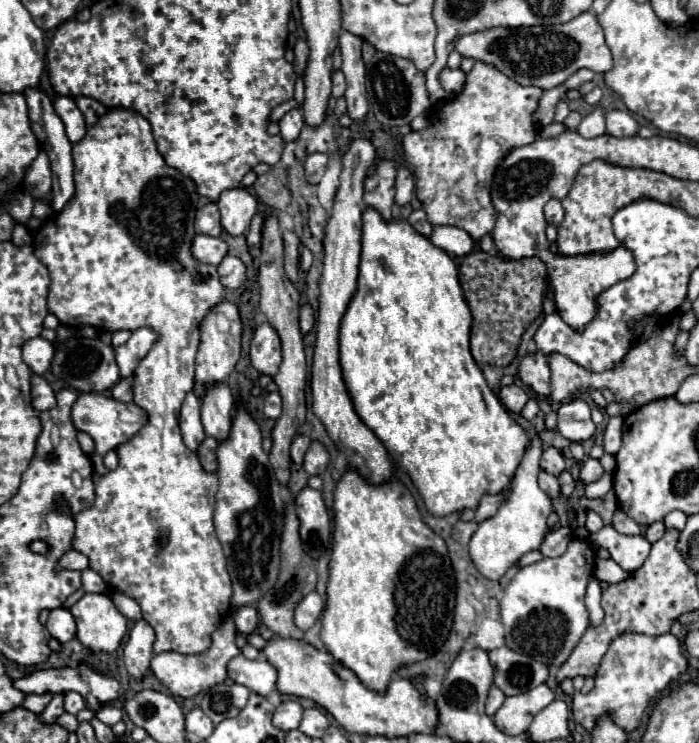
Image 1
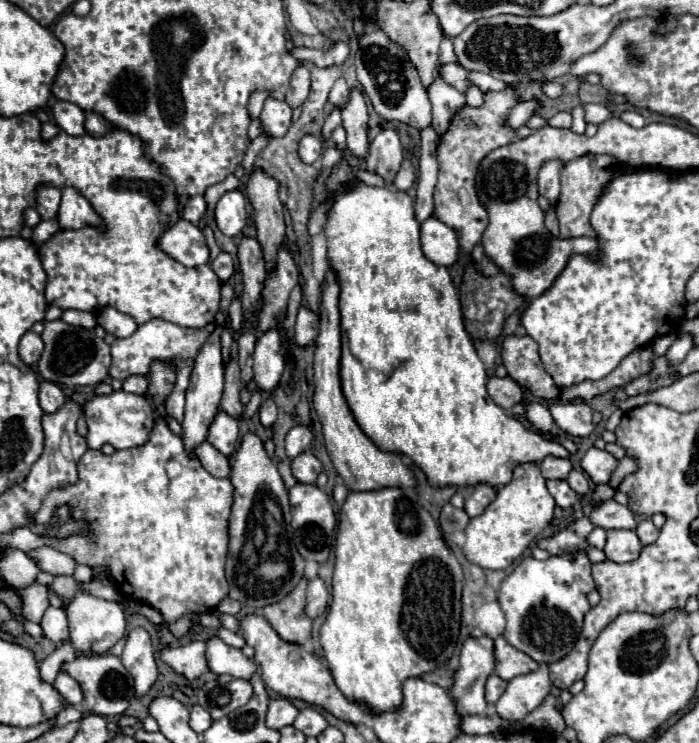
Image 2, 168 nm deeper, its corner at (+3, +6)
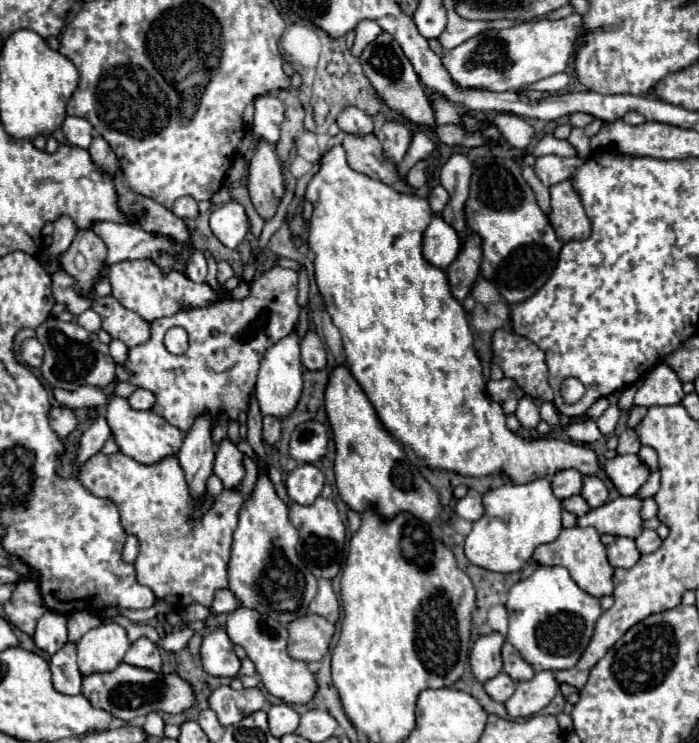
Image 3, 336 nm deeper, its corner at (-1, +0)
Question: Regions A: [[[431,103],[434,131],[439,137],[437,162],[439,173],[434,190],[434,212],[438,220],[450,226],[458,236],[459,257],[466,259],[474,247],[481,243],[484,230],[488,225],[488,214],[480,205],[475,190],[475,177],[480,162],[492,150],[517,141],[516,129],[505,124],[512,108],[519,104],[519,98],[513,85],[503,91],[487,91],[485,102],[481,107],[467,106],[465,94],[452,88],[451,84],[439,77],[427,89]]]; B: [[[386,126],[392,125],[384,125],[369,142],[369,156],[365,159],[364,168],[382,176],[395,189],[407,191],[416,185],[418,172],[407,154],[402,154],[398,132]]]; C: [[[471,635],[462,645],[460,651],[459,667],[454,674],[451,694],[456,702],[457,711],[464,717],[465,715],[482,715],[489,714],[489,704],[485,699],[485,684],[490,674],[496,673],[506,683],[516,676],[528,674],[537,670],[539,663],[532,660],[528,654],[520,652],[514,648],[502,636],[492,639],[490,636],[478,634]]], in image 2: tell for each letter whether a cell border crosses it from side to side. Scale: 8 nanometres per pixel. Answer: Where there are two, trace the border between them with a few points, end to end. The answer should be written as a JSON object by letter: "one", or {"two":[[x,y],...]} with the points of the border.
{"A":{"two":[[466,105],[452,118],[449,128],[441,139]]},"B":{"two":[[406,156],[395,173],[391,184]]},"C":{"two":[[494,639],[494,656],[495,672]]}}

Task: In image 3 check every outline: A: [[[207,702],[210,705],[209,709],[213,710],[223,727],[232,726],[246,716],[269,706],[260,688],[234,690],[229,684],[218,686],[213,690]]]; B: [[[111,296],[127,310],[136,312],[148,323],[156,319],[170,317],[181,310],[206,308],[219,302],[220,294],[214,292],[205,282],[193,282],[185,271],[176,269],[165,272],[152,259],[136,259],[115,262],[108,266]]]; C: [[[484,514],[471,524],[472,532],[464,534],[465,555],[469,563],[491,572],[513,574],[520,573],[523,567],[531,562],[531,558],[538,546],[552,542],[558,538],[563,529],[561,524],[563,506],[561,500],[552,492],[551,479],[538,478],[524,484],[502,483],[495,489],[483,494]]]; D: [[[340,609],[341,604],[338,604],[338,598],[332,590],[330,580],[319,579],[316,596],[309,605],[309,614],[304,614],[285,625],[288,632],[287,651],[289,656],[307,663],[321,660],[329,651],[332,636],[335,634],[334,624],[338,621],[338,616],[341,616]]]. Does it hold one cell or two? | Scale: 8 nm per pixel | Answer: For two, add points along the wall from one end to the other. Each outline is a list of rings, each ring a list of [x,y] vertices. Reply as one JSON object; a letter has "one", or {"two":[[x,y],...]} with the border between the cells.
{"A":"one","B":"one","C":"one","D":{"two":[[309,613],[318,613],[333,624]]}}

